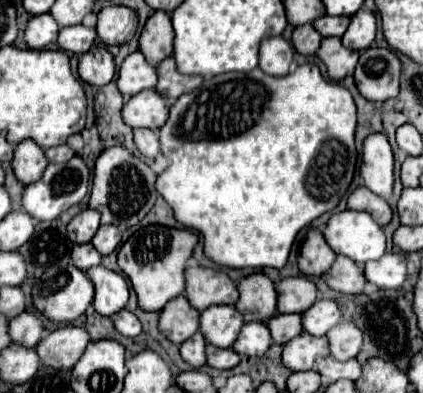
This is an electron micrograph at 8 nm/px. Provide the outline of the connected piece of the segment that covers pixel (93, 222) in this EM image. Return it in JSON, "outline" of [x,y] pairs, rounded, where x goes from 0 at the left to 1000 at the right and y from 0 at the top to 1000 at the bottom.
{"outline":[[[196,534],[187,539],[163,570],[158,570],[158,601],[168,616],[196,621],[196,616],[215,616],[215,606],[225,601],[234,580],[234,545],[225,534]]]}

